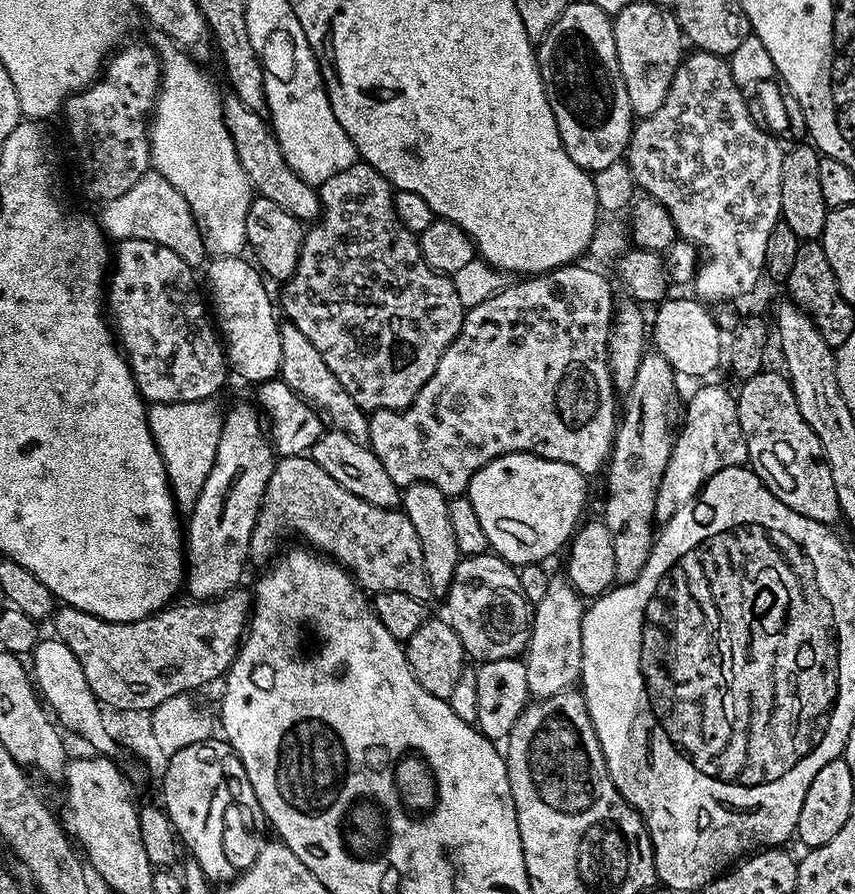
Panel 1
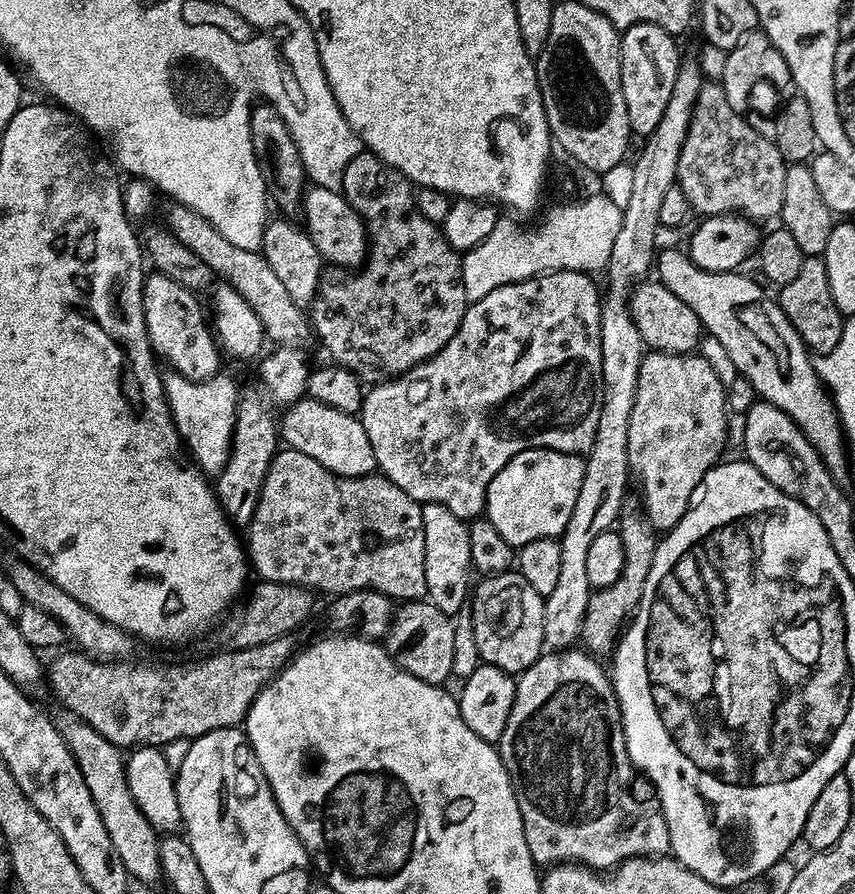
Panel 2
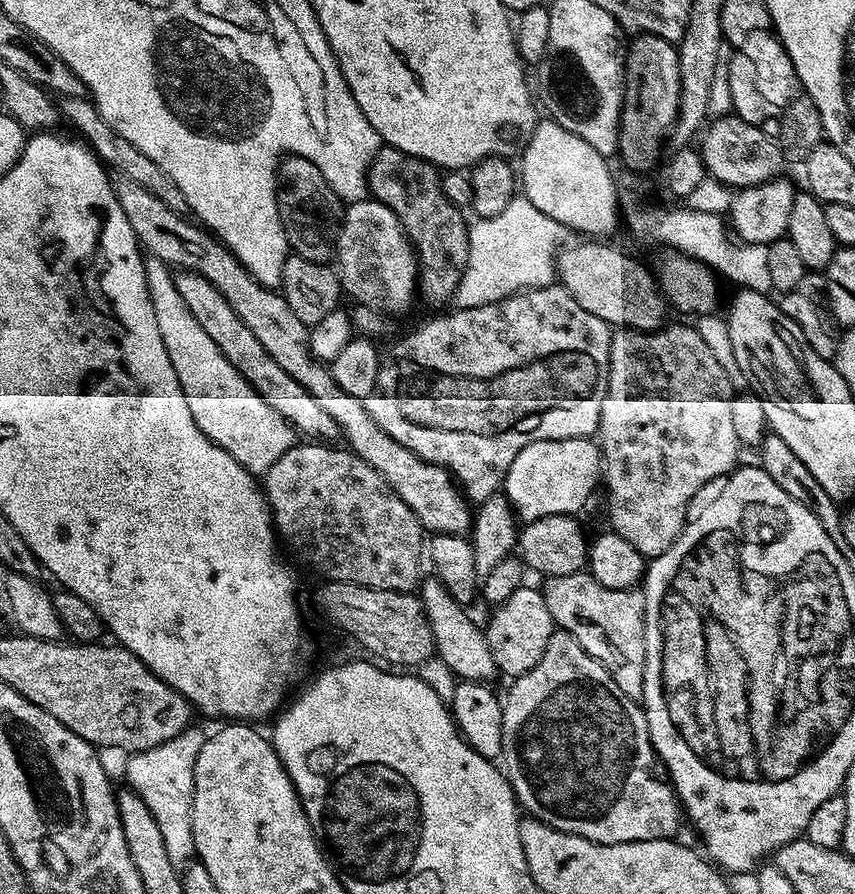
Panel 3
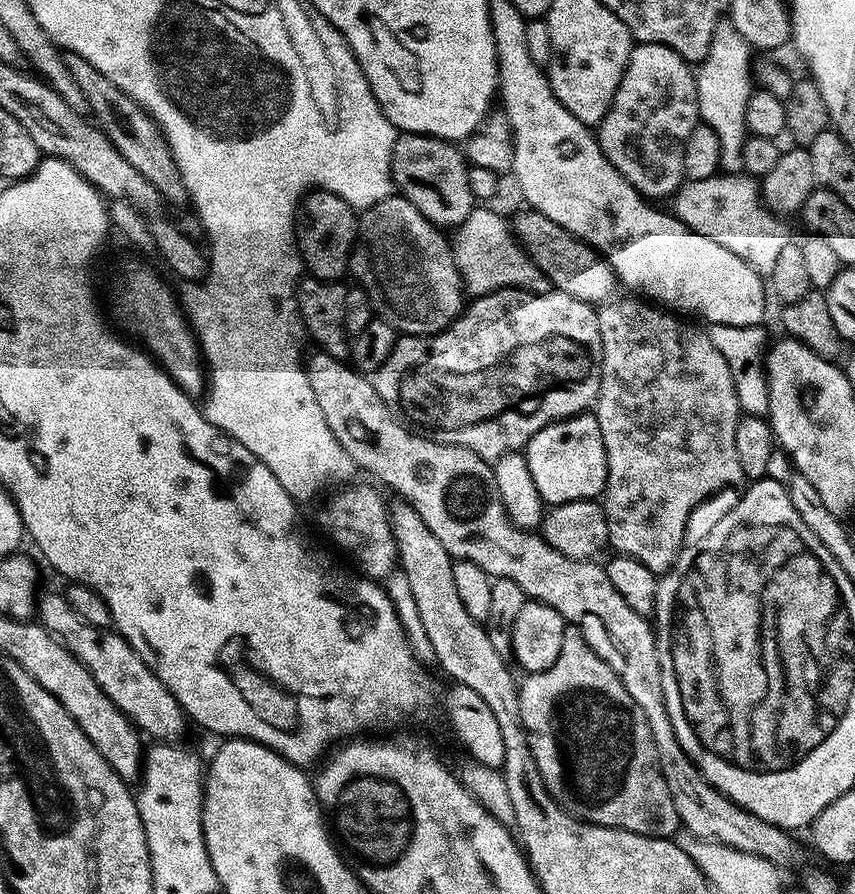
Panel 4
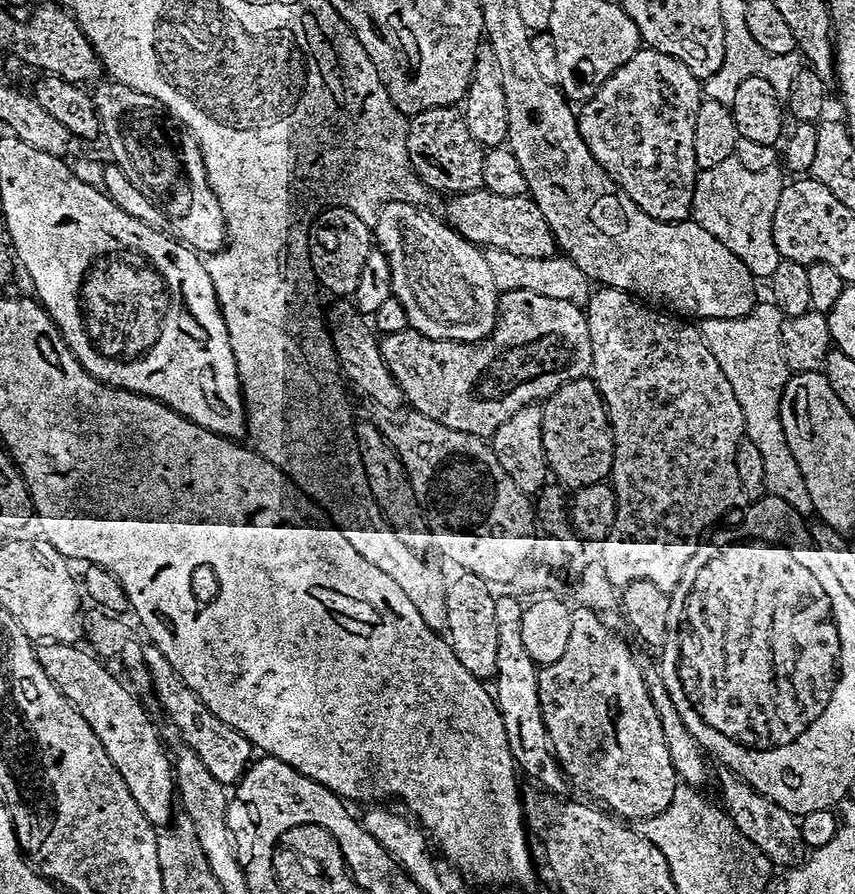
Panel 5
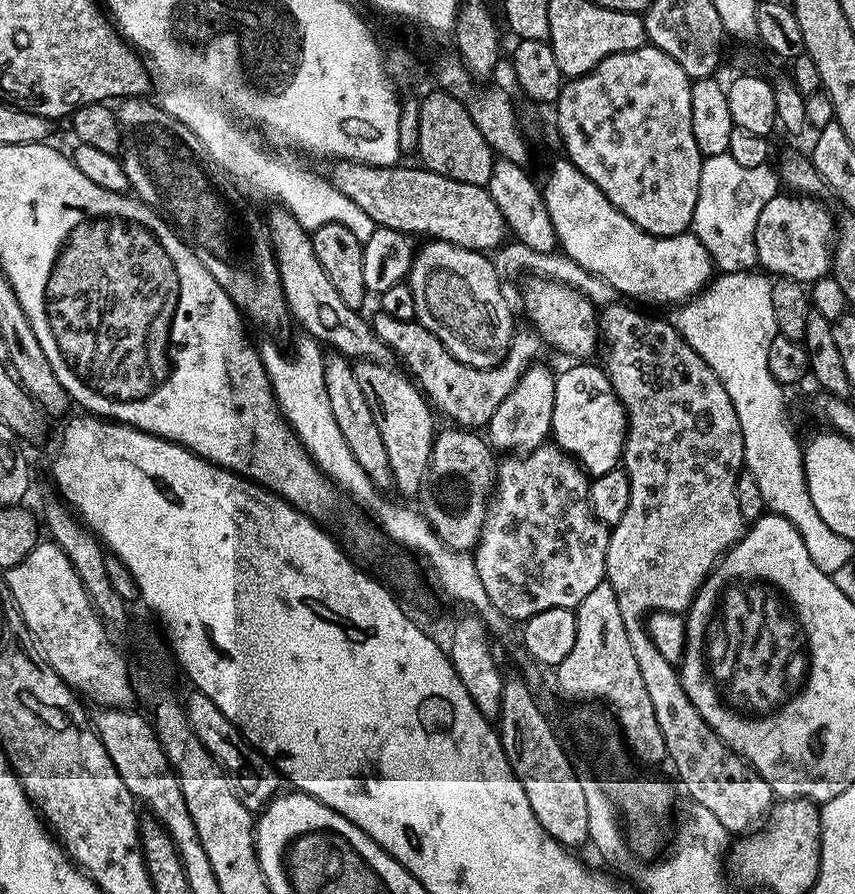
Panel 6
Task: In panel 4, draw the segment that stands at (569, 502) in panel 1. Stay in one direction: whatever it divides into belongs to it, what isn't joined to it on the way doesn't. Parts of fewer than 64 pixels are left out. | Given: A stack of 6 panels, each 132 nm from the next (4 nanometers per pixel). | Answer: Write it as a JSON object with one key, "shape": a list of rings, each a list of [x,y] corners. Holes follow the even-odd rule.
{"shape":[[[580,413],[564,421],[547,424],[528,440],[524,455],[534,484],[547,505],[595,499],[603,493],[608,467],[601,426],[593,413]]]}

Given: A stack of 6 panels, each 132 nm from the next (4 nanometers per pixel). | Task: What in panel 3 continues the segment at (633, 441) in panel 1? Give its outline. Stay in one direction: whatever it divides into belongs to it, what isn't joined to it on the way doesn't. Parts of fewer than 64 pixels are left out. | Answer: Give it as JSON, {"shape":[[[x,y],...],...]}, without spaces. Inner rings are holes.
{"shape":[[[581,570],[572,576],[550,576],[543,581],[544,601],[557,629],[569,632],[618,682],[618,690],[626,698],[640,702],[646,685],[644,671],[648,642],[644,637],[644,594],[636,588],[610,590]]]}

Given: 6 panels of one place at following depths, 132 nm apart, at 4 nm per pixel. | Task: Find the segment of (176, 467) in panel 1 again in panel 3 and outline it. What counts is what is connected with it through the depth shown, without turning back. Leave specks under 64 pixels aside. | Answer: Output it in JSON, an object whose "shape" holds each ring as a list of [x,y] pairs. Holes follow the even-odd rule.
{"shape":[[[175,294],[153,295],[152,305],[166,354],[170,354],[174,374],[178,374],[178,382],[186,394],[186,406],[190,406],[198,430],[213,444],[222,446],[247,472],[263,477],[286,450],[296,445],[296,429],[252,389],[248,379],[224,357],[214,338],[198,326],[198,318],[186,310]]]}

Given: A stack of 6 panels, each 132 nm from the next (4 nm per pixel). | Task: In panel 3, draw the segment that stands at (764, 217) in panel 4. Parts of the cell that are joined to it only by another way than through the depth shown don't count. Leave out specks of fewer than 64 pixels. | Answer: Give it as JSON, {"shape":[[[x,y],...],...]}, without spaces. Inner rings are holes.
{"shape":[[[617,167],[614,172],[616,181],[616,202],[619,215],[628,223],[628,228],[644,244],[665,244],[673,253],[683,254],[702,264],[707,264],[713,272],[724,276],[741,289],[750,292],[771,293],[773,287],[767,266],[768,249],[762,244],[737,242],[730,235],[725,221],[719,215],[695,212],[693,208],[644,208],[640,212],[640,191],[644,188],[645,177],[630,168]]]}

